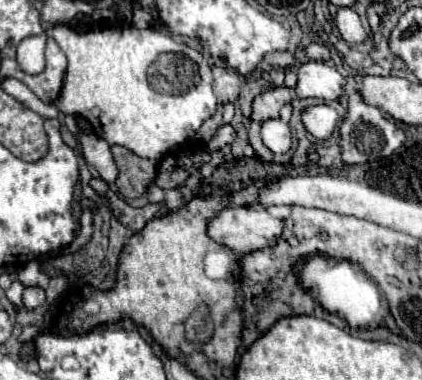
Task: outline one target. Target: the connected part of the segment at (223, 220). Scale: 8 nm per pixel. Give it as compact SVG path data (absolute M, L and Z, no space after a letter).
M236 205L236 207L222 209L222 213L208 223L208 235L216 243L222 243L228 249L232 249L238 257L244 257L244 255L248 255L252 251L268 247L270 243L276 243L278 235L282 235L282 227L284 227L284 221L272 217L264 207L254 209L254 207Z

